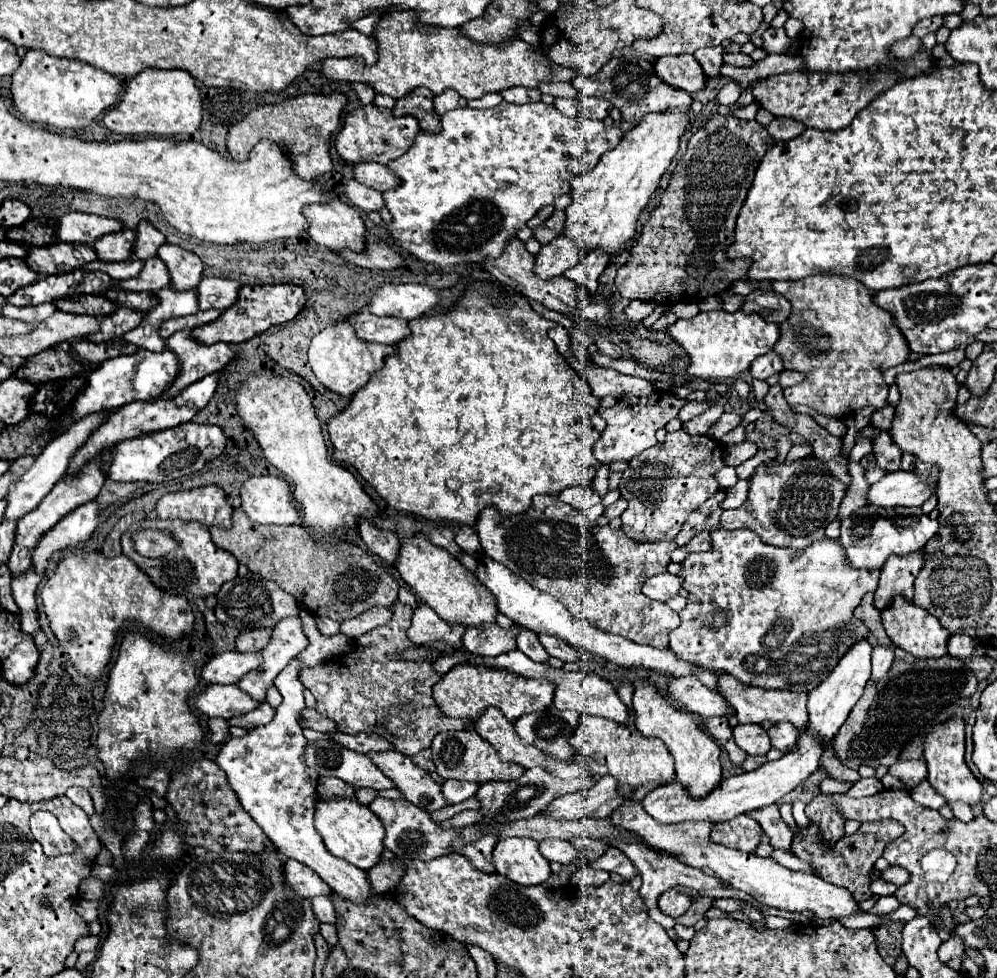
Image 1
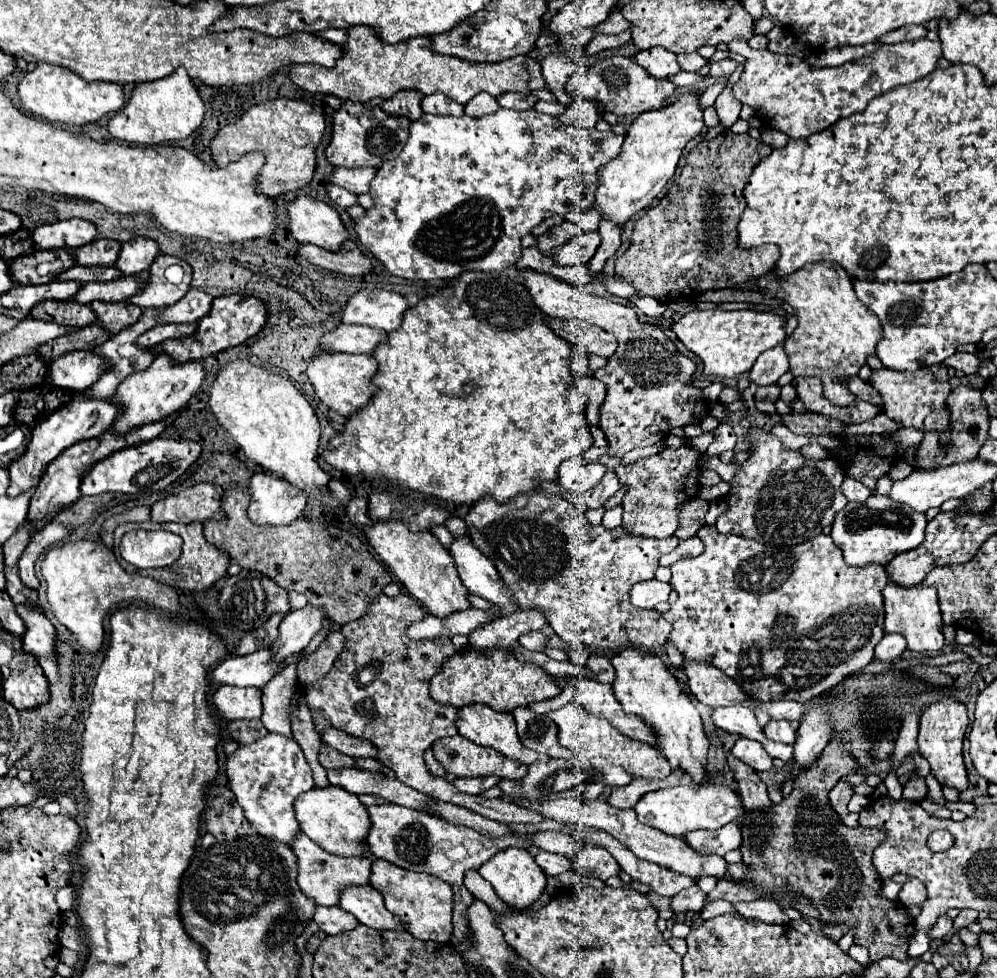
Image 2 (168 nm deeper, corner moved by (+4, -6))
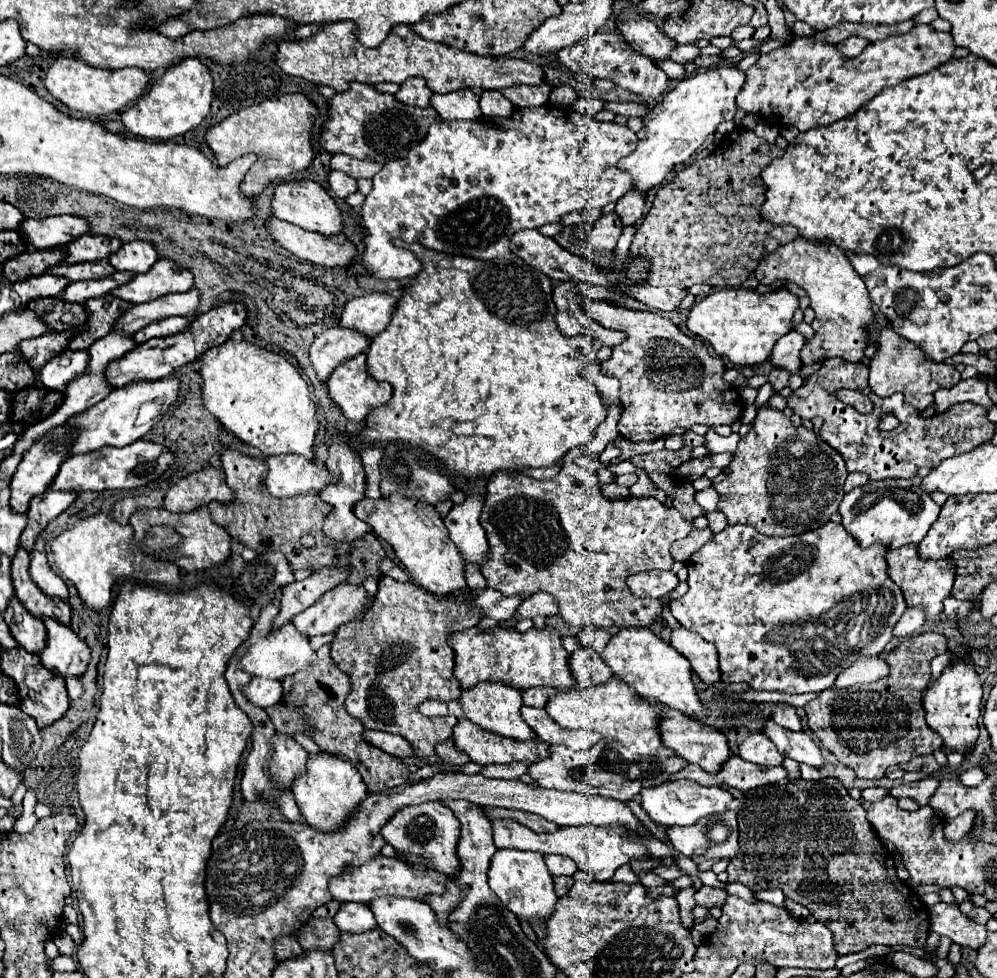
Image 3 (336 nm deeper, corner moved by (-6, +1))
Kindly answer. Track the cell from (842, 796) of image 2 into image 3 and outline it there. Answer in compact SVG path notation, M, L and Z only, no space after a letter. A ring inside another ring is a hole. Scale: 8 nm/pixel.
M934 630L902 640L884 656L886 664L890 666L890 674L886 678L850 688L828 688L820 692L812 702L808 702L804 710L808 716L810 730L820 738L822 746L826 746L840 762L850 762L850 768L858 774L858 778L884 778L888 766L910 762L916 756L932 754L936 748L942 746L942 740L936 732L932 732L932 728L928 728L924 720L922 694L930 684L930 660L944 652L946 638Z

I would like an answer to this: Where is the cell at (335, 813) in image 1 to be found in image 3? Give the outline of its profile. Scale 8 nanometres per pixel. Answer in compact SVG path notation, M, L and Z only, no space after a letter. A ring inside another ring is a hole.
M330 752L308 756L306 766L306 772L292 782L292 792L300 808L300 814L312 828L322 832L330 832L344 826L344 822L356 812L358 804L368 796L360 772L346 758Z

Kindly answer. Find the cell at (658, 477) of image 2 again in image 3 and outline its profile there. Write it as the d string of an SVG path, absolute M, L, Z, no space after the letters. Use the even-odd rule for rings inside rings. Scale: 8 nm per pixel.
M684 446L680 450L660 450L660 452L650 452L650 454L642 454L642 456L634 456L632 462L642 468L642 470L658 470L664 474L672 474L672 470L676 466L680 466L682 462L690 460L690 448Z

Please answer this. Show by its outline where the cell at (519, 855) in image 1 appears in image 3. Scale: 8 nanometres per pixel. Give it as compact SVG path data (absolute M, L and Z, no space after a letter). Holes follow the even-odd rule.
M496 850L488 870L488 884L490 890L500 898L500 902L516 914L520 920L532 922L546 922L554 914L554 906L558 896L554 892L552 876L544 864L544 856L538 852L522 852L522 850Z

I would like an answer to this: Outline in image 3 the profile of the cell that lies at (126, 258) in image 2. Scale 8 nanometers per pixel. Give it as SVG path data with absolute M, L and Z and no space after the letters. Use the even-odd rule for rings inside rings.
M142 240L122 244L122 248L118 252L108 256L108 262L112 264L114 270L132 272L132 274L148 272L148 268L152 268L156 260L158 260L158 256L156 256L156 250L152 248L152 244L142 242Z

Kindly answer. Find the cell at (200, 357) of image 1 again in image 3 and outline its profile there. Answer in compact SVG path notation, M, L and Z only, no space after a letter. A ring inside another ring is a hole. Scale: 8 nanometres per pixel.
M162 378L154 382L134 382L124 388L112 390L96 406L66 420L68 428L72 428L70 454L88 454L100 450L102 446L128 446L134 440L142 438L162 418L166 408L176 400L178 386L180 382L176 378Z

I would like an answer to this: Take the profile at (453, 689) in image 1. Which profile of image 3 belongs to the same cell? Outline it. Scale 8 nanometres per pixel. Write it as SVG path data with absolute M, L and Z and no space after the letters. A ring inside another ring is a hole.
M474 626L462 632L454 632L448 642L456 652L454 676L462 688L472 688L478 682L504 682L518 690L534 686L574 686L574 676L568 666L570 654L562 648L562 636L554 628L530 628L528 632L520 634L514 628L496 626L492 630L480 630Z

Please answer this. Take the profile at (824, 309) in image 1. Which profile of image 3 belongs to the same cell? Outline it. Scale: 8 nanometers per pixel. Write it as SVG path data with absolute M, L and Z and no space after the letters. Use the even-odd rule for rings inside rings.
M798 236L778 250L762 256L754 270L754 276L760 284L766 286L774 284L776 280L788 280L808 292L810 306L816 312L816 318L812 322L816 334L800 352L802 364L814 364L818 358L828 356L838 356L848 362L860 362L864 358L864 348L868 346L866 324L872 322L870 296L862 278L848 262L844 250L836 248L834 244Z

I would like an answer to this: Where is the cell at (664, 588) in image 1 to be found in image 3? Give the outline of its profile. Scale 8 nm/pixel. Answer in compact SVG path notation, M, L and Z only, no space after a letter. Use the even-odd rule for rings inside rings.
M648 570L628 576L626 584L638 598L662 598L678 586L678 578L672 570Z

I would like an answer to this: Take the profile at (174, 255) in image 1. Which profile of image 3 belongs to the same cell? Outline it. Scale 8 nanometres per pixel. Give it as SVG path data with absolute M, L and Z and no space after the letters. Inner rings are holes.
M158 260L148 272L134 276L110 294L130 304L142 304L172 292L188 292L192 286L194 280L188 270L176 270L172 260Z

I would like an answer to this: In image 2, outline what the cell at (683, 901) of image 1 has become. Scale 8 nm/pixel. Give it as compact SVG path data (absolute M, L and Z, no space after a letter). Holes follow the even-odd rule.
M694 885L694 887L690 887L690 889L686 889L686 891L680 891L678 895L674 895L674 897L670 899L670 907L672 907L674 913L688 913L688 911L698 913L698 911L702 911L704 901L706 901L706 893L702 893L702 891Z

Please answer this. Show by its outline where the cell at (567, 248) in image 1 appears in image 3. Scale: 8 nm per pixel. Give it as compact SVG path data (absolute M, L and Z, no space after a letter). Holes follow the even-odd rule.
M610 212L610 214L600 216L598 222L594 222L594 226L588 234L588 242L596 250L614 250L620 234L622 234L622 222L616 216L616 212Z

